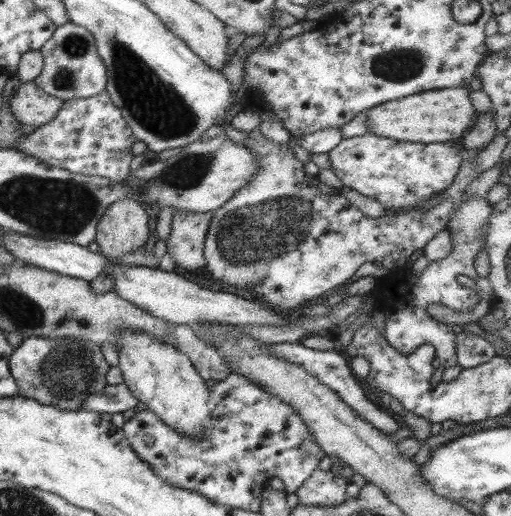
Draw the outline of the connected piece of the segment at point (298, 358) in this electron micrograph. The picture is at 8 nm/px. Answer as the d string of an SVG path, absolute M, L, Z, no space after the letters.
M298 342L269 345L268 350L272 352L275 358L280 358L291 364L296 364L305 372L313 375L319 382L323 383L323 386L335 392L335 394L355 412L357 417L369 423L369 425L373 426L373 428L376 428L381 433L393 432L399 428L398 422L395 422L392 416L387 415L385 411L381 411L377 406L373 405L373 402L365 397L365 392L363 392L359 385L360 380L354 375L350 367L347 367L347 362L345 362L337 352L333 350L311 350L310 348L301 346Z

